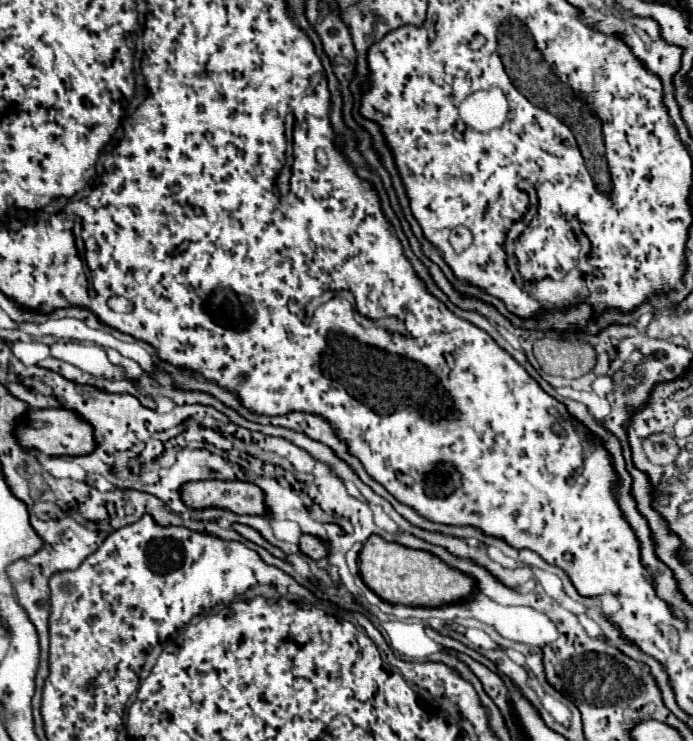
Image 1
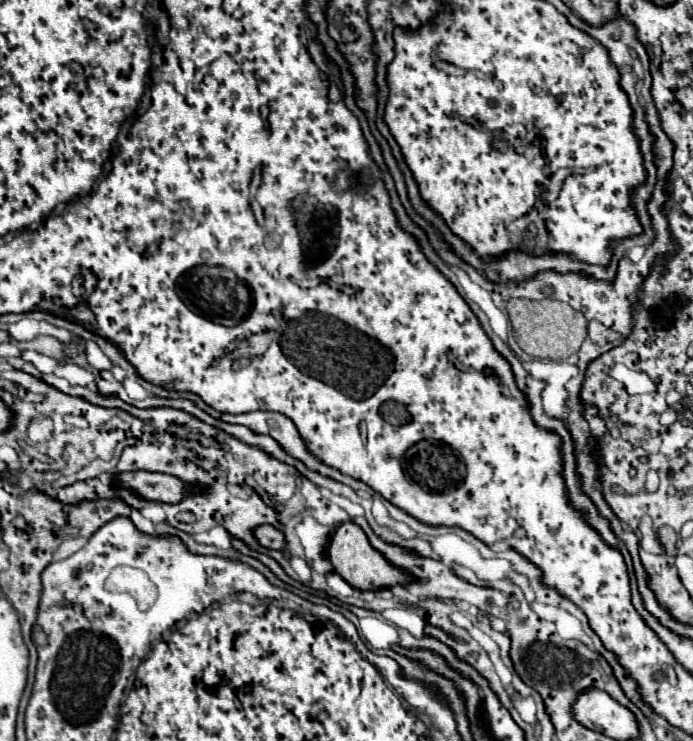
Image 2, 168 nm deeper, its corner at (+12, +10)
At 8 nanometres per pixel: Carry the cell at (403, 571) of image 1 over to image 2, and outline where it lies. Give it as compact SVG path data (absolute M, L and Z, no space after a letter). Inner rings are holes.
M346 521L334 529L334 533L330 535L330 543L326 547L326 557L332 563L334 573L338 573L348 585L352 585L354 589L360 589L360 591L368 591L368 589L376 591L376 589L400 585L400 583L406 583L412 579L408 573L390 565L376 549L372 549L364 531L352 521Z

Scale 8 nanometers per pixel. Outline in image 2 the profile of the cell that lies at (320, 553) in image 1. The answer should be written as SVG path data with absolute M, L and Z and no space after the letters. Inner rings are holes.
M260 525L254 531L254 537L258 539L258 543L266 549L284 549L286 541L284 541L284 533L272 525Z

